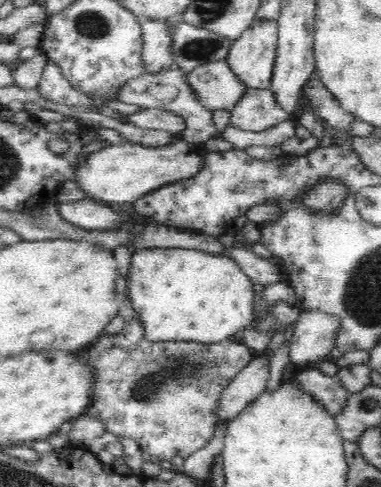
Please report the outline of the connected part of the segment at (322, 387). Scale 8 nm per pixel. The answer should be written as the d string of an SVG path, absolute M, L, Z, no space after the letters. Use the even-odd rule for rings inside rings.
M316 368L306 369L297 375L295 382L309 390L334 416L339 415L349 401L351 392L345 388L338 375L327 376Z

